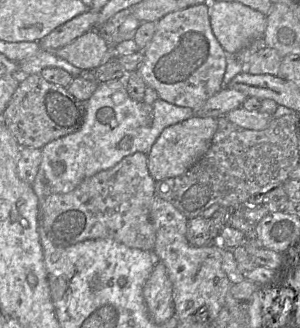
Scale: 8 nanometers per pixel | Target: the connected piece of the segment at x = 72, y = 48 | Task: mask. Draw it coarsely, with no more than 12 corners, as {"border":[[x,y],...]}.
{"border":[[95,29],[54,51],[81,70],[100,66],[111,48]]}

